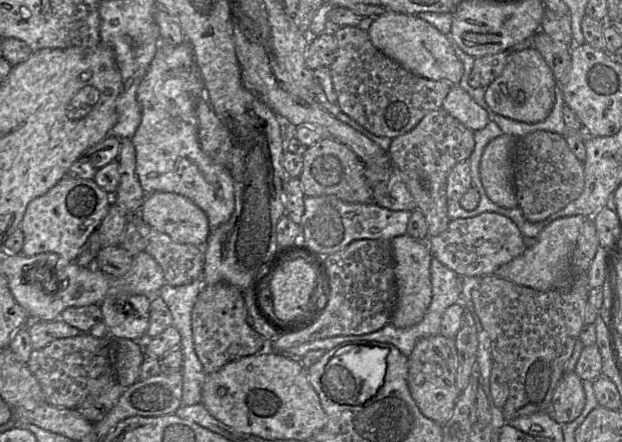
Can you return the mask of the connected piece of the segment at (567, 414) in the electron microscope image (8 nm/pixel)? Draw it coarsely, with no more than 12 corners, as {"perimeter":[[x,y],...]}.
{"perimeter":[[563,373],[549,410],[556,422],[574,421],[585,406],[582,380]]}

